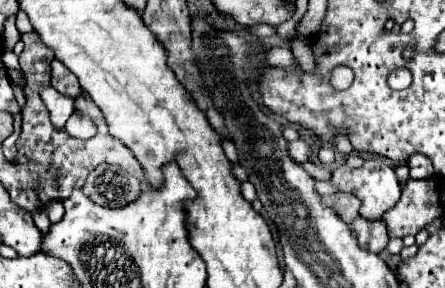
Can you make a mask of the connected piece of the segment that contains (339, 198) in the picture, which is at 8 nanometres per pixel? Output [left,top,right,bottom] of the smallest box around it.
[325,192,361,222]

